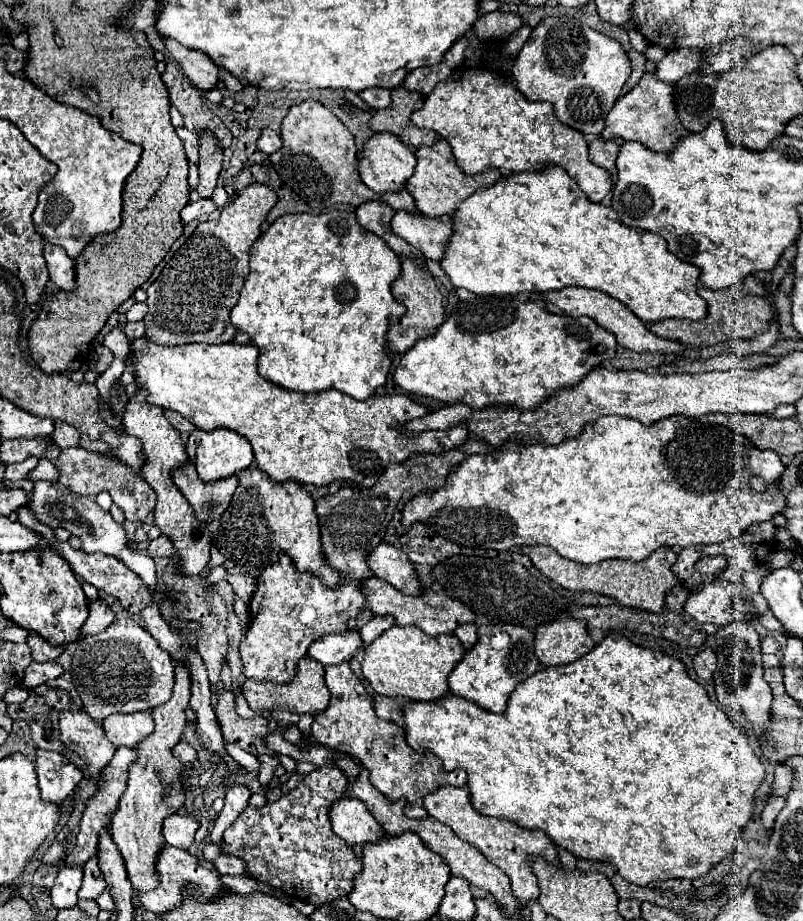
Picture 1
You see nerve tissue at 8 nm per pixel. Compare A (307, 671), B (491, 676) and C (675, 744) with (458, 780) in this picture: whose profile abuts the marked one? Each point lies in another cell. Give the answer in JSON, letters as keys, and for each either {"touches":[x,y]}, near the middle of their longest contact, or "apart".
{"A":{"touches":[328,691]},"B":"apart","C":{"touches":[435,756]}}

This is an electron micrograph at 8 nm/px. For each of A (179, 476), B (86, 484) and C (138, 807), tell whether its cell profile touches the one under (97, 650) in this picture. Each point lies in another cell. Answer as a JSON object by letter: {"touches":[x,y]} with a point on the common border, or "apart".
{"A":"apart","B":"apart","C":{"touches":[172,688]}}

